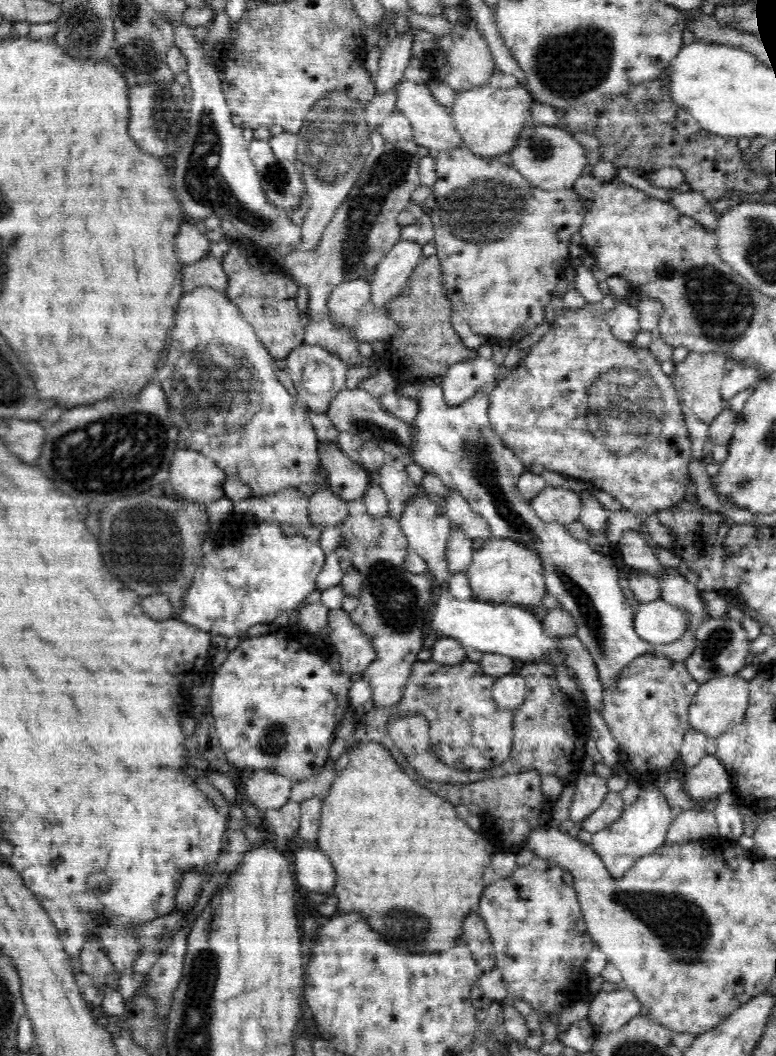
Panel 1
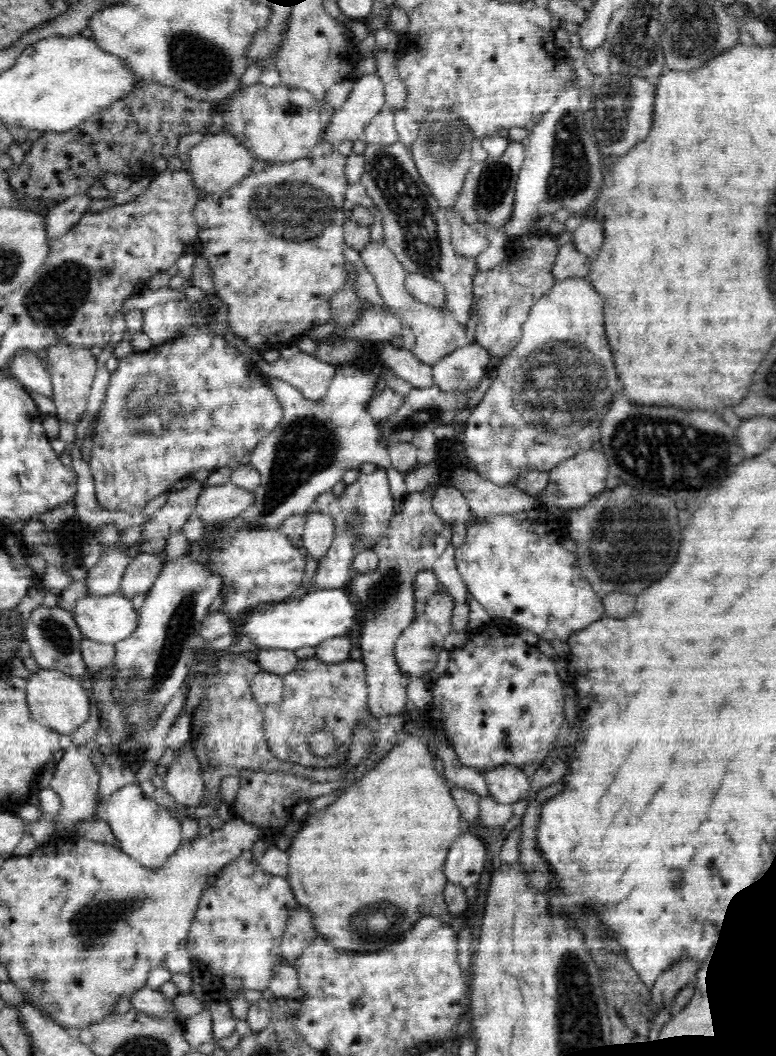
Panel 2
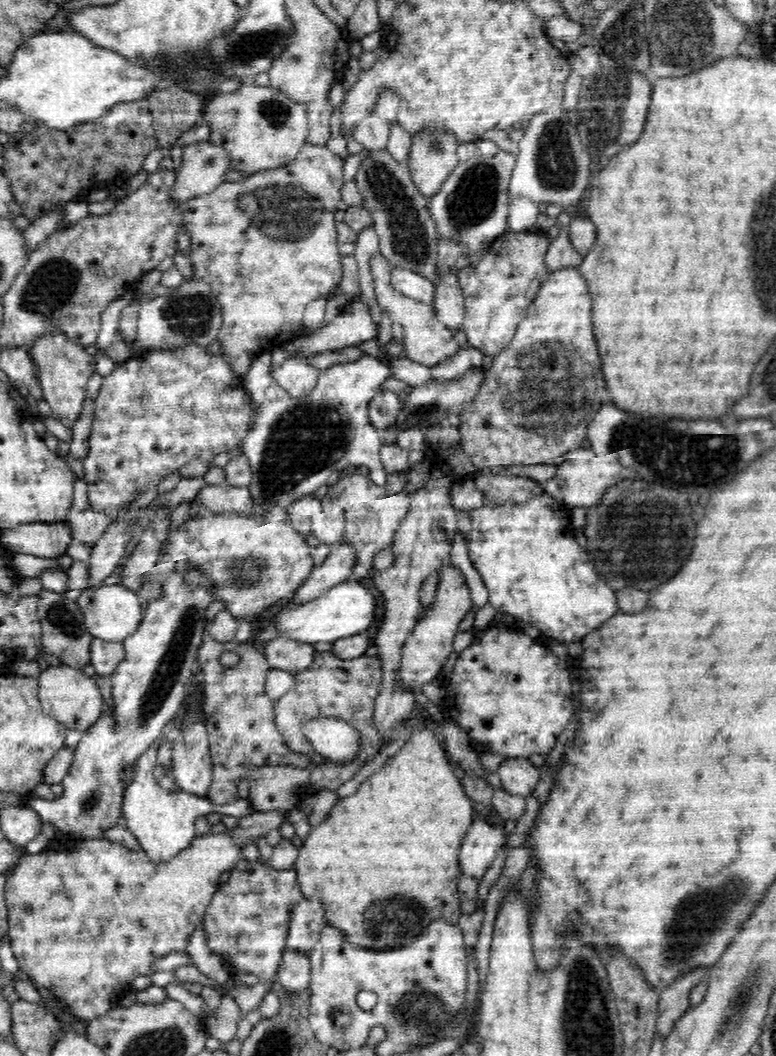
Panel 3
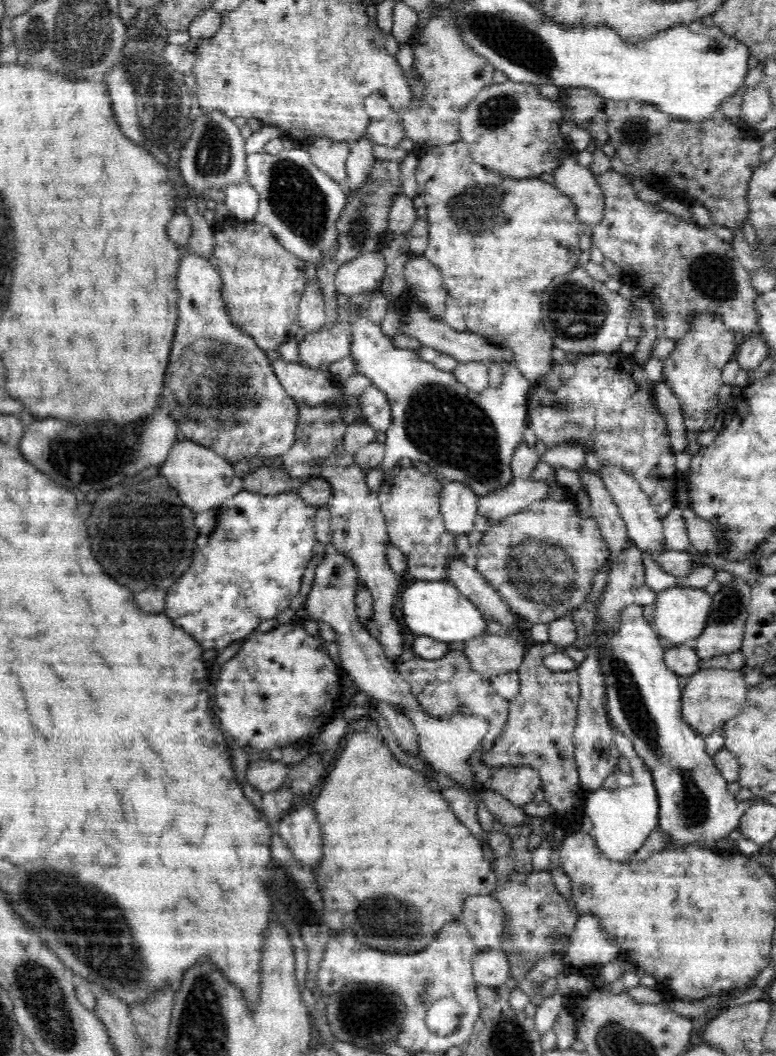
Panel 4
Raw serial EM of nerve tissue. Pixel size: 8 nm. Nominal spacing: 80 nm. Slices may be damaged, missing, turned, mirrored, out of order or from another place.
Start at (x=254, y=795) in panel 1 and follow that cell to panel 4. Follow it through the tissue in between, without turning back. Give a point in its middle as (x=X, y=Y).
(x=267, y=775)

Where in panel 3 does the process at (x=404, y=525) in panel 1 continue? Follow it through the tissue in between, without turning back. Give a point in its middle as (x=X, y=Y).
(x=337, y=569)

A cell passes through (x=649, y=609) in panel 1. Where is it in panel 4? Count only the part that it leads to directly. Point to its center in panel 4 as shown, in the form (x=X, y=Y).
(x=679, y=614)

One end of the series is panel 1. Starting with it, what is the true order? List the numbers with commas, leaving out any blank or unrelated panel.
1, 2, 3, 4

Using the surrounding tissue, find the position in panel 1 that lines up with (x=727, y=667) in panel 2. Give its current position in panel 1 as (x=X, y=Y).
(x=48, y=667)

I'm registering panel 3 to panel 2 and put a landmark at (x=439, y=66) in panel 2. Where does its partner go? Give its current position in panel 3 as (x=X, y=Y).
(x=429, y=68)

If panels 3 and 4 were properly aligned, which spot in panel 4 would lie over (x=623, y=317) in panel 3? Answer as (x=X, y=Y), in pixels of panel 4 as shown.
(x=142, y=315)

